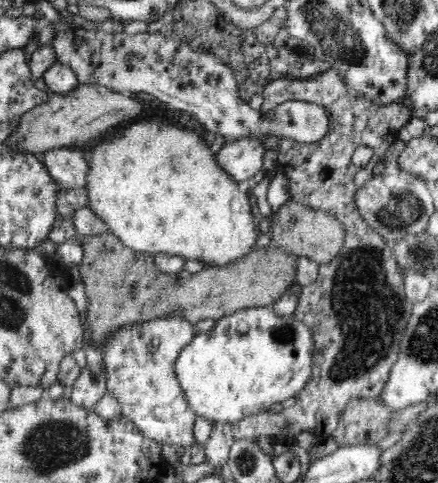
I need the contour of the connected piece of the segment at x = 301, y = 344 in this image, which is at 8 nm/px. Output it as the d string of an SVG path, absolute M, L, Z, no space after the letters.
M255 307L238 310L217 320L212 329L194 334L192 341L182 347L173 373L197 416L213 423L237 422L295 397L312 375L312 355L312 334L301 321L292 315L279 316L271 307Z

